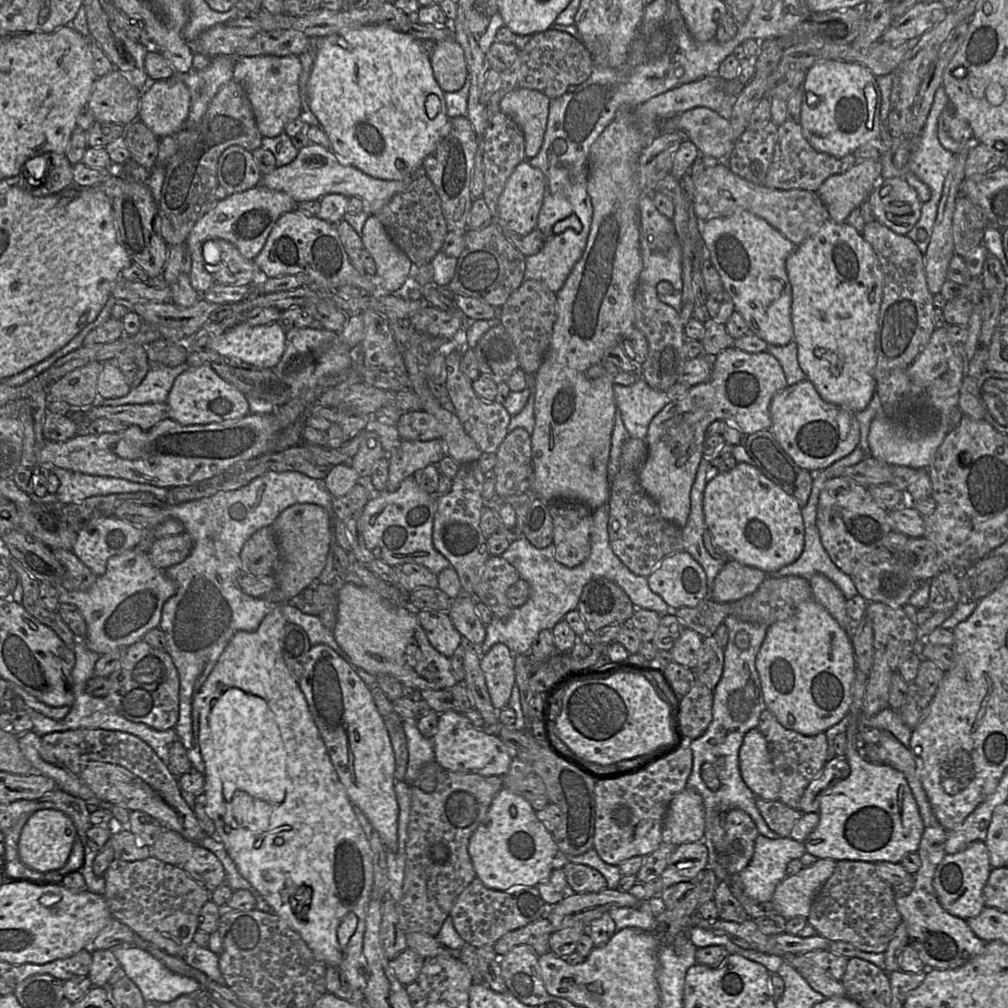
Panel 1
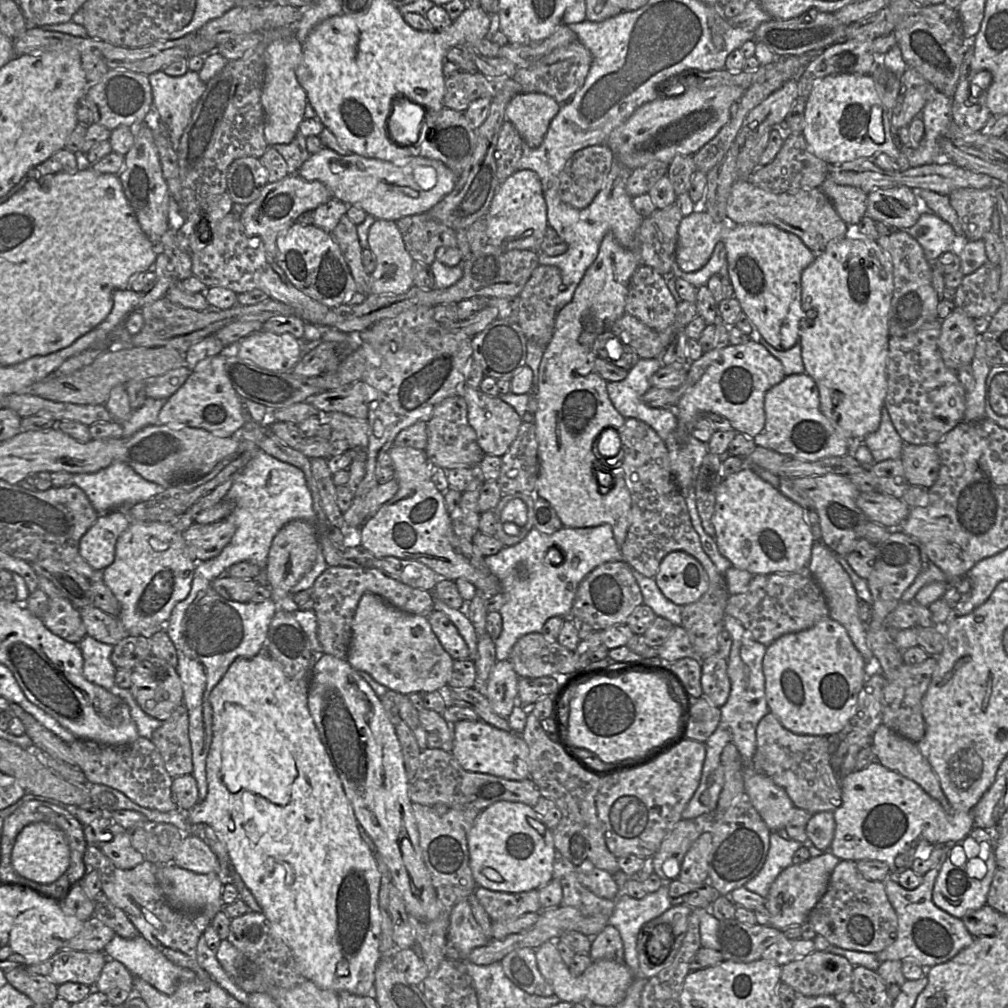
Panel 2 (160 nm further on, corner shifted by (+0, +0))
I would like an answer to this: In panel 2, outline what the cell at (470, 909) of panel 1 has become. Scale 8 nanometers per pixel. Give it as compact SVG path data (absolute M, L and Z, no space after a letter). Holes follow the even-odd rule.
M477 886L474 895L492 921L516 918L526 913L539 913L543 909L539 901L538 889L506 893Z

